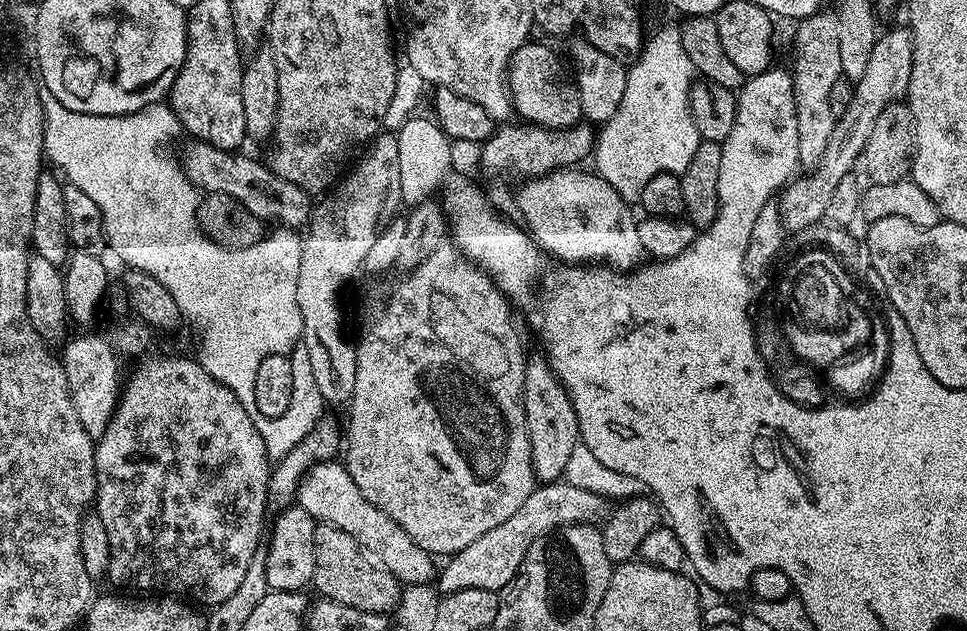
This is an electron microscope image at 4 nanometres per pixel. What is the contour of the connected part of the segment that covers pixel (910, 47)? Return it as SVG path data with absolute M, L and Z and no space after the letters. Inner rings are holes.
M907 27L892 28L885 36L884 33L877 35L874 54L870 54L870 62L866 62L862 78L854 81L850 106L846 106L846 114L836 117L834 134L830 134L830 143L826 145L822 158L815 168L804 174L801 180L793 179L779 195L780 217L785 233L801 232L821 223L827 217L834 190L838 190L838 182L842 182L842 178L846 178L853 171L852 167L857 167L862 150L866 146L866 138L870 138L870 130L878 114L882 114L886 106L897 103L907 93L910 66L913 62L914 42Z

